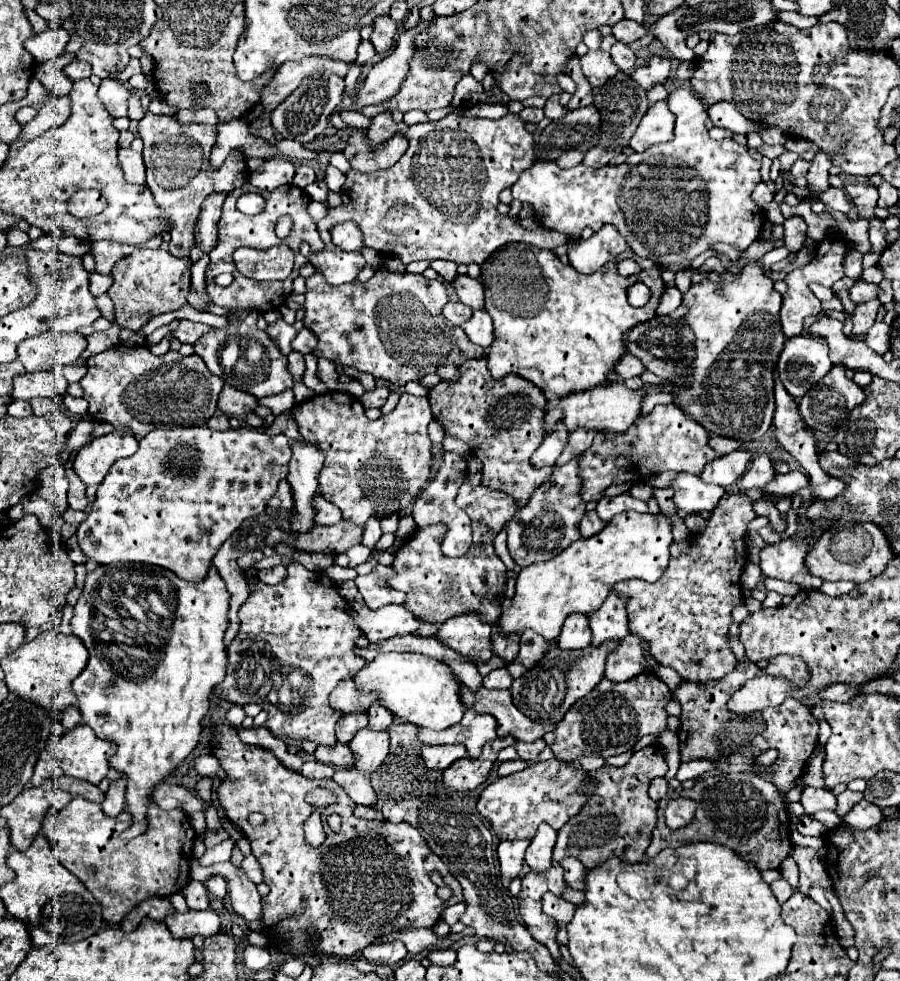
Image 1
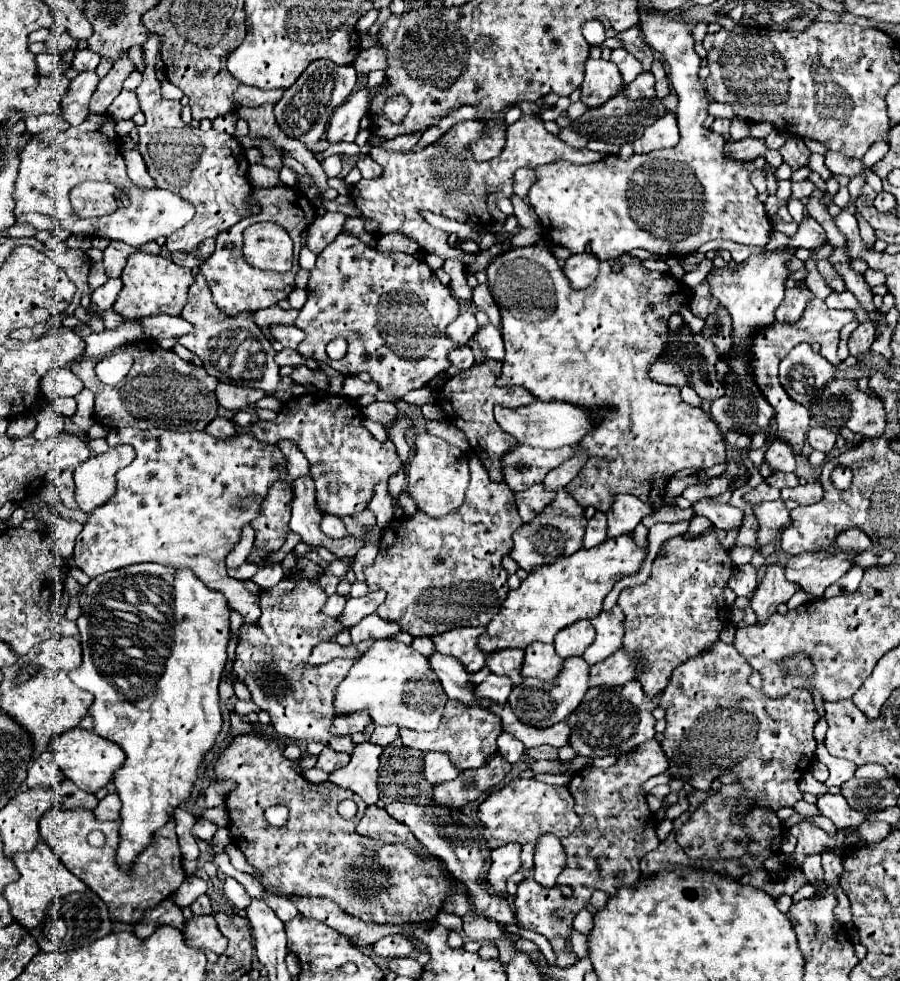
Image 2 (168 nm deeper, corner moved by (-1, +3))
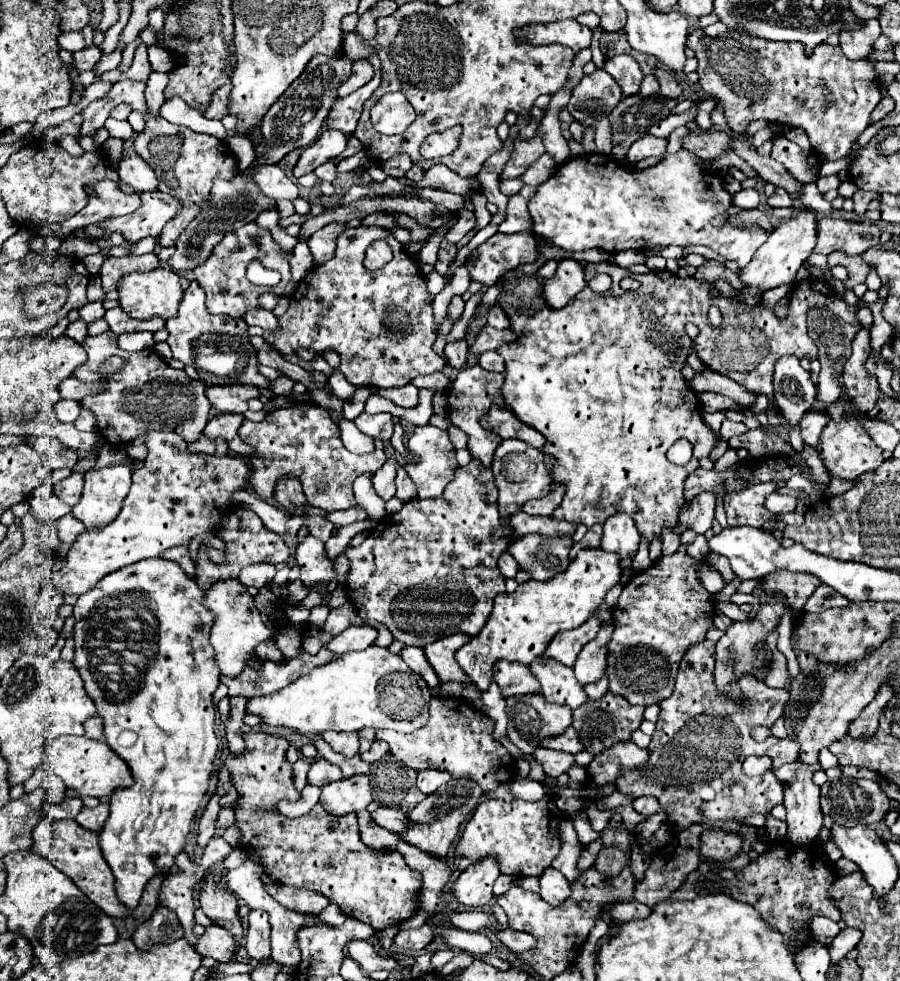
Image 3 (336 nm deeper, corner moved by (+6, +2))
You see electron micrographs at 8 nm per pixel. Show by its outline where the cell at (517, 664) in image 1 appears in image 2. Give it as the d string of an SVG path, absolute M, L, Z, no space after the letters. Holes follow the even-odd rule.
M535 642L533 646L529 646L529 650L525 650L523 676L531 676L531 678L537 678L543 682L551 682L553 678L559 676L563 662L565 660L559 654L555 654L553 644Z

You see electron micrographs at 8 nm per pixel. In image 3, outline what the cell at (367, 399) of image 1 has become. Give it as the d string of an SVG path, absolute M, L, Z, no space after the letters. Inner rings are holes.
M362 413L354 419L356 427L374 437L374 439L380 439L384 443L384 453L386 457L390 459L394 455L394 447L390 445L390 437L392 437L392 415L390 413L378 413L378 415L368 415L368 413Z

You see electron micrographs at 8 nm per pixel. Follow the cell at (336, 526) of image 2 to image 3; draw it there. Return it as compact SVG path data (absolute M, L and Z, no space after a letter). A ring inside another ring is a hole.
M369 517L364 521L352 523L352 525L346 525L346 527L340 527L340 529L336 529L336 533L326 541L326 549L328 549L328 557L330 559L334 559L336 555L340 555L344 549L346 549L346 545L350 543L350 539L356 535L356 533L363 532L366 529L374 529L378 521L374 521L374 519L370 519Z

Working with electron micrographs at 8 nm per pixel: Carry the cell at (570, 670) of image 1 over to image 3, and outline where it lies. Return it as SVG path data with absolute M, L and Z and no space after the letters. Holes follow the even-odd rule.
M534 693L534 695L514 695L506 699L506 713L508 713L508 739L524 753L532 753L534 747L538 747L538 741L542 737L550 737L550 735L560 735L562 731L566 731L572 723L572 709L566 705L556 705L556 703L548 703L546 699L542 699L542 693Z

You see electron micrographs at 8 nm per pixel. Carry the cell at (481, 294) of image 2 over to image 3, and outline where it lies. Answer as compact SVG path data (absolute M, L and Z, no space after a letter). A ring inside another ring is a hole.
M494 305L494 307L488 311L488 325L492 325L494 329L508 329L508 327L510 327L510 321L508 321L508 317L504 315L504 311L502 311L498 305Z

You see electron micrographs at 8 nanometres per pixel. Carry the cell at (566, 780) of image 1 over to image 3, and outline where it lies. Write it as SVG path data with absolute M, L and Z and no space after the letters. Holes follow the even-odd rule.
M544 795L540 801L512 799L512 803L506 803L504 799L488 799L476 807L472 819L464 827L462 839L454 851L456 867L464 871L474 861L486 855L496 855L502 873L514 877L526 875L538 877L546 867L550 867L550 863L558 857L562 849L560 841L562 821L564 815L550 795Z

